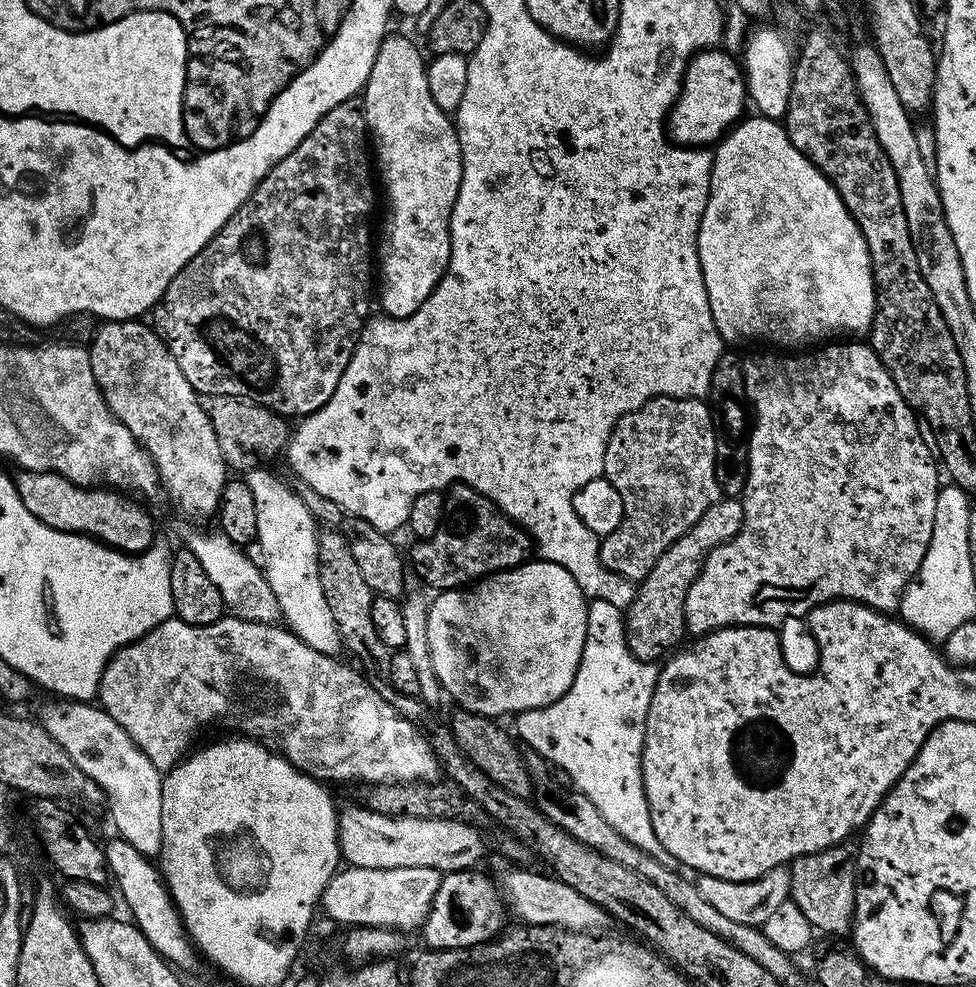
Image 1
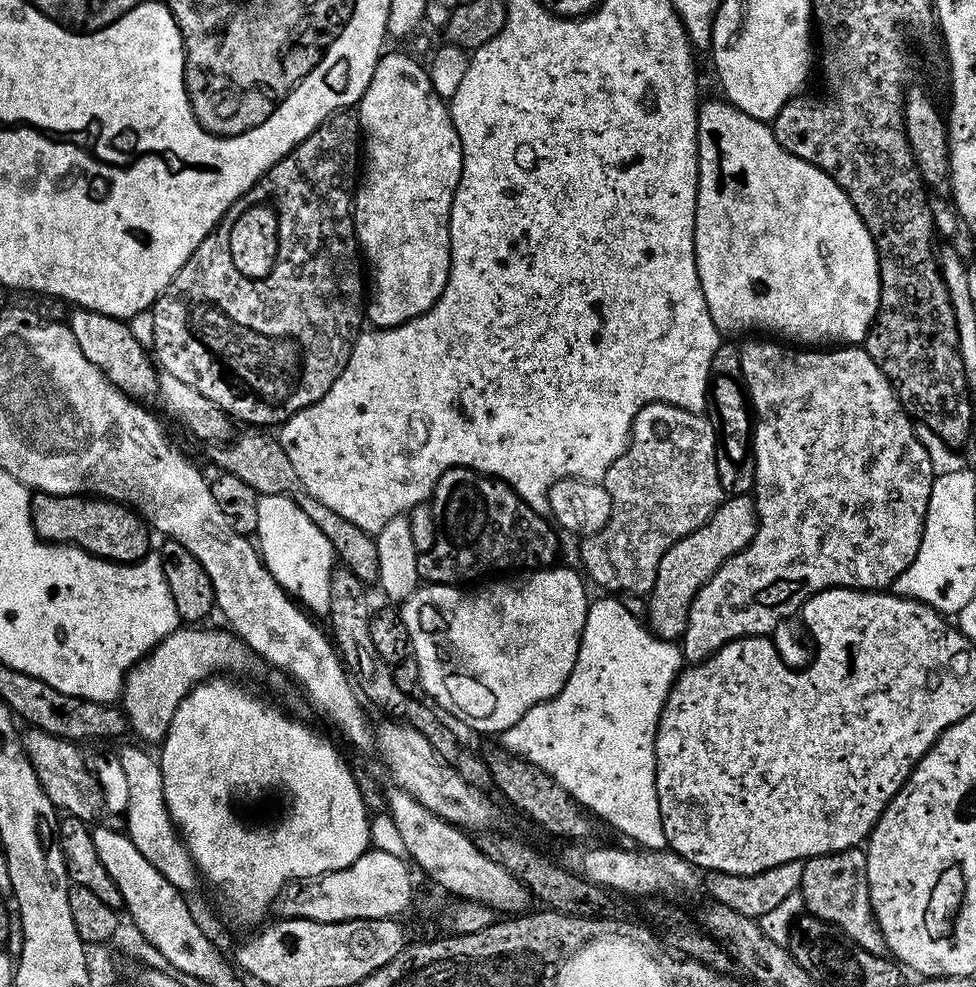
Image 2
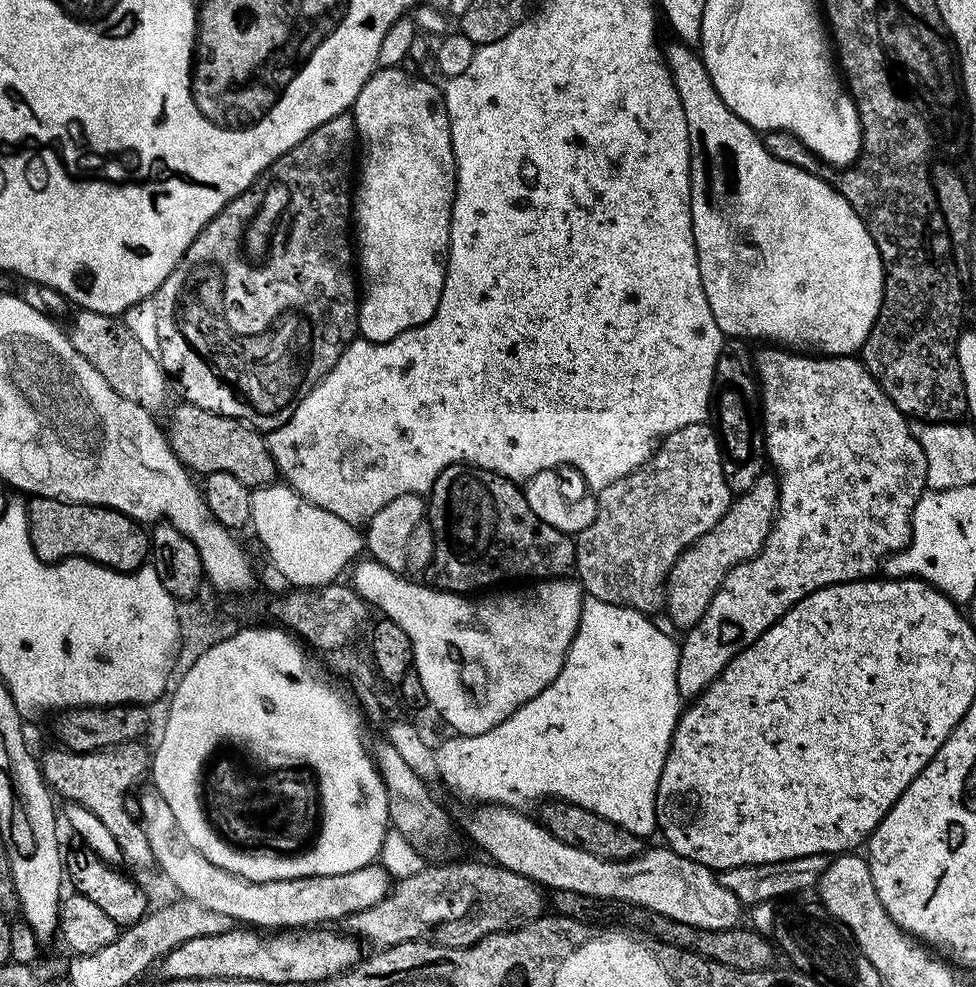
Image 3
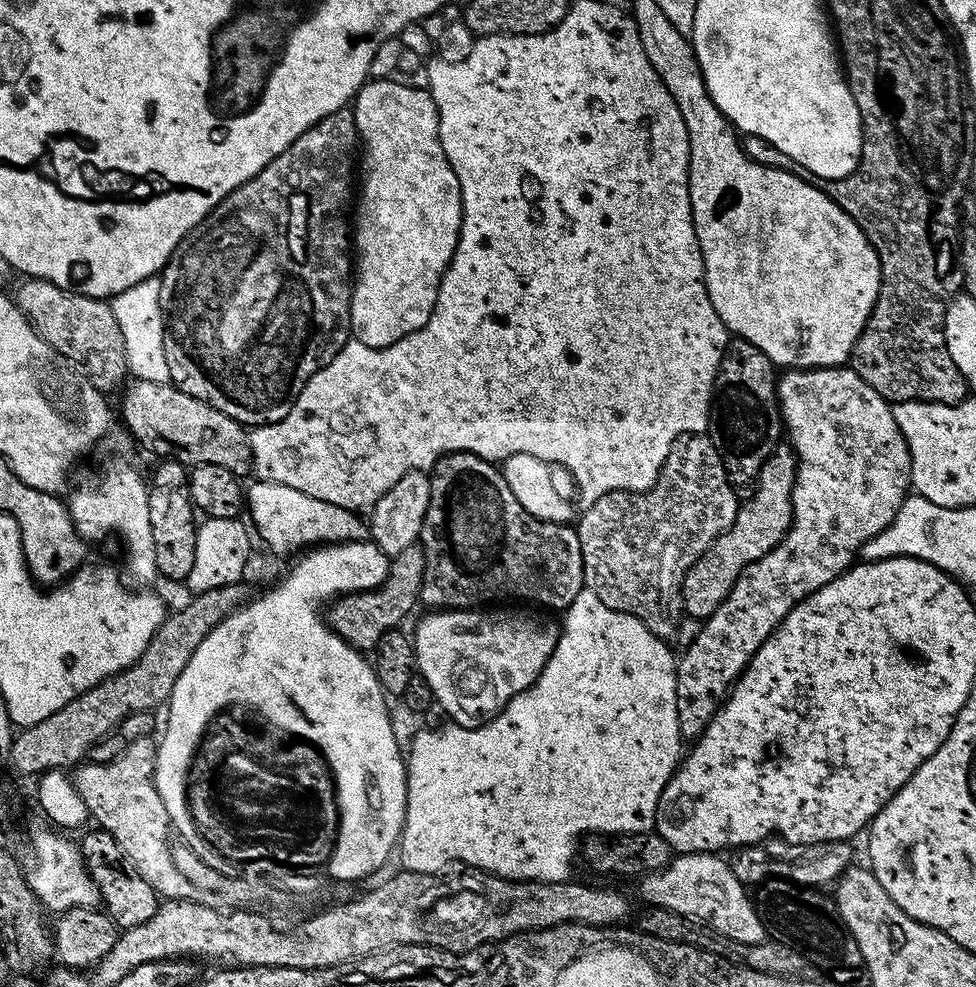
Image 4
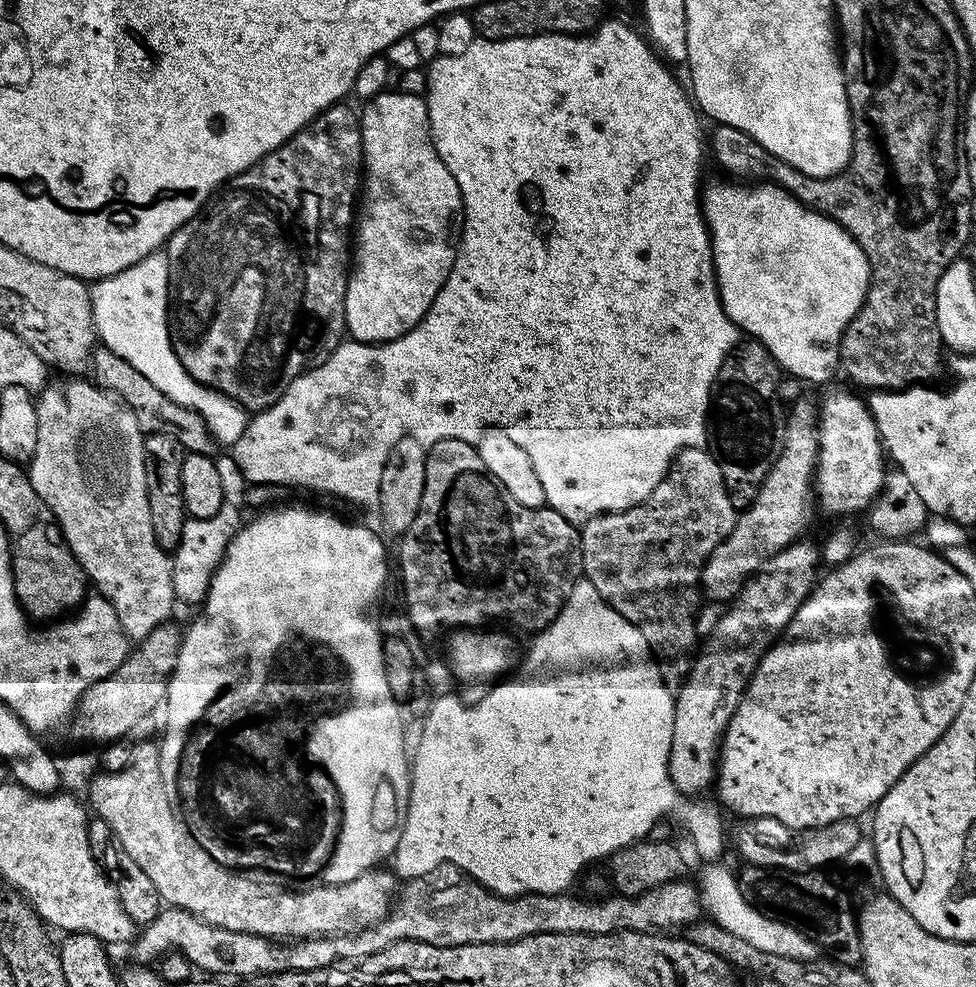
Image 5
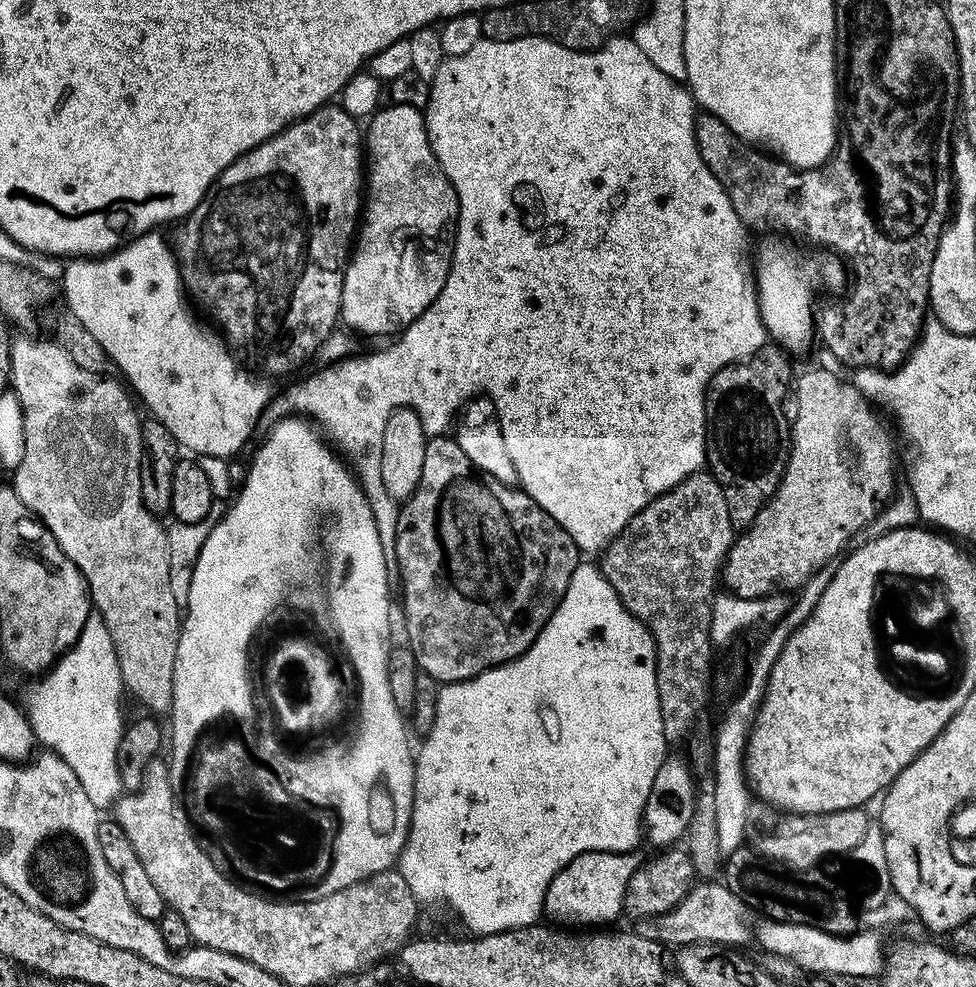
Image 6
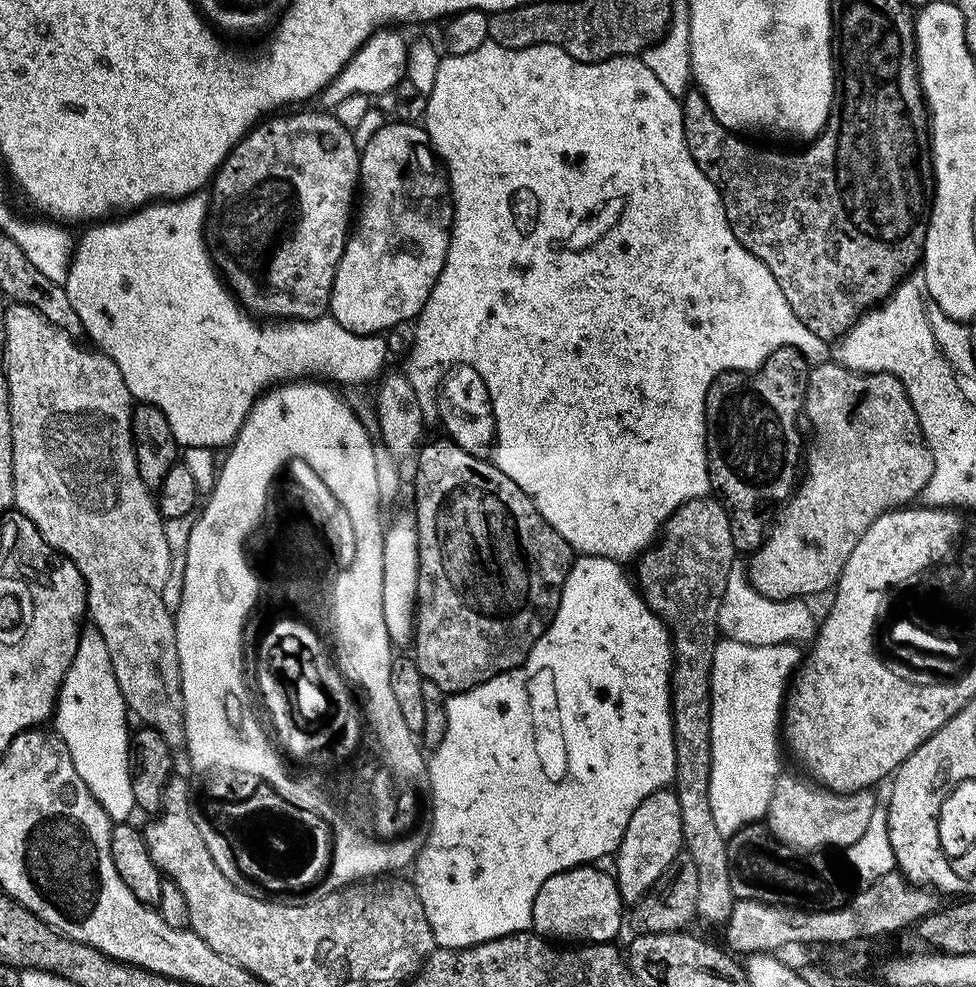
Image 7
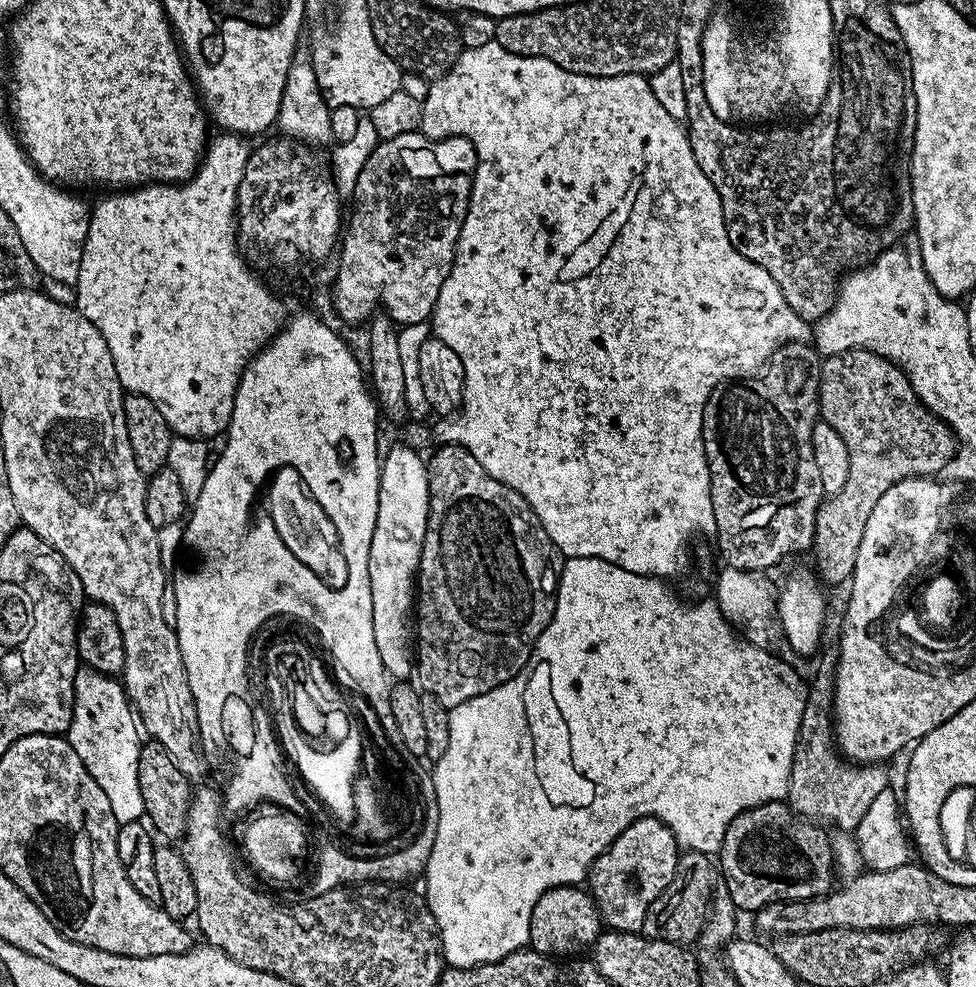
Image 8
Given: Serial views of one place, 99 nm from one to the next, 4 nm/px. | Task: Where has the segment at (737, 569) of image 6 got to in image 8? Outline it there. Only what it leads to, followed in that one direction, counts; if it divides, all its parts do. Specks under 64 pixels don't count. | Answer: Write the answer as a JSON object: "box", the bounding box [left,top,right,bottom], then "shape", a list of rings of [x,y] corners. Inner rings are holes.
{"box":[816,348,956,585],"shape":[[[851,348],[839,356],[827,357],[820,366],[820,416],[848,444],[848,477],[836,493],[829,495],[816,515],[816,568],[819,579],[825,585],[847,585],[852,579],[854,562],[858,558],[858,545],[866,530],[866,518],[878,503],[878,498],[903,480],[936,478],[956,456],[956,435],[948,425],[936,419],[936,415],[918,398],[910,386],[906,374],[897,364],[886,358],[867,352],[865,348]]]}

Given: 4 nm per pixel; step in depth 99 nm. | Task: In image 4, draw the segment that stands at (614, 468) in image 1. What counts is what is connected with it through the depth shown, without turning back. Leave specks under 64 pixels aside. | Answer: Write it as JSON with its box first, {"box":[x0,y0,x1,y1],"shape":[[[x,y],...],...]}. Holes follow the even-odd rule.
{"box":[575,434,741,638],"shape":[[[689,434],[681,436],[670,446],[670,454],[666,454],[666,462],[658,474],[658,478],[644,492],[607,492],[602,494],[594,503],[587,505],[580,516],[580,524],[575,525],[578,534],[578,542],[582,542],[582,566],[584,567],[584,586],[594,594],[598,594],[598,602],[602,606],[610,606],[610,610],[618,610],[622,614],[630,614],[650,630],[650,634],[661,638],[672,638],[676,632],[680,619],[684,616],[684,603],[682,602],[682,582],[686,578],[686,570],[698,562],[708,547],[731,526],[736,517],[736,511],[740,509],[741,501],[736,500],[737,489],[728,480],[726,470],[722,466],[722,458],[714,446],[714,442],[706,434]]]}

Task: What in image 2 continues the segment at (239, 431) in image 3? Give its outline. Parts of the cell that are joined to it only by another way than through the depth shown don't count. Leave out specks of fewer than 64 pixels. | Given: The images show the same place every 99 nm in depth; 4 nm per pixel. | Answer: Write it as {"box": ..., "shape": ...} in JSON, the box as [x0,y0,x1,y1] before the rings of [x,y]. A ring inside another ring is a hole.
{"box":[208,430,378,585],"shape":[[[264,430],[244,431],[248,432],[242,433],[241,436],[239,433],[227,442],[209,447],[212,449],[209,450],[208,456],[220,467],[219,471],[234,474],[234,478],[242,478],[242,482],[246,482],[246,486],[250,486],[260,496],[285,496],[293,500],[302,510],[302,514],[306,514],[306,518],[310,518],[310,522],[314,522],[314,526],[318,526],[318,530],[322,530],[322,534],[330,538],[339,563],[349,568],[365,585],[375,585],[378,580],[378,550],[373,533],[363,532],[352,522],[346,522],[346,518],[334,514],[330,506],[322,506],[322,502],[318,502],[318,498],[314,498],[314,494],[310,494],[306,486],[302,486],[302,478],[298,478],[290,458],[286,458],[286,450],[282,450],[275,435],[267,436],[264,433],[267,431]]]}

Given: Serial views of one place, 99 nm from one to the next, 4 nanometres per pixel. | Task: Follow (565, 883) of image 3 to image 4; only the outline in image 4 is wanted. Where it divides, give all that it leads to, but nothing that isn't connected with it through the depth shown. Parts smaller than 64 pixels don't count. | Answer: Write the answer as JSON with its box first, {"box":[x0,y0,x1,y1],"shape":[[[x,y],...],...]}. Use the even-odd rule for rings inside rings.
{"box":[639,852,766,944],"shape":[[[685,852],[677,855],[672,863],[656,872],[649,872],[639,881],[644,904],[665,908],[691,920],[701,920],[718,934],[734,938],[734,942],[757,944],[766,939],[764,921],[756,913],[755,903],[750,899],[749,889],[734,878],[732,865],[727,859],[710,852]]]}

